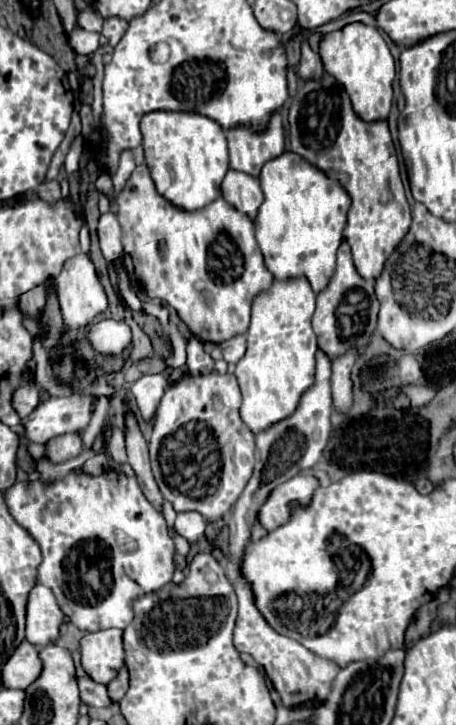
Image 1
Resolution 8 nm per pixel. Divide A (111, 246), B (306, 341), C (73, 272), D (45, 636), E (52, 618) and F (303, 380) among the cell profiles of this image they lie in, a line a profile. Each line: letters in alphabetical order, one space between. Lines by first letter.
A
B F
C
D E

